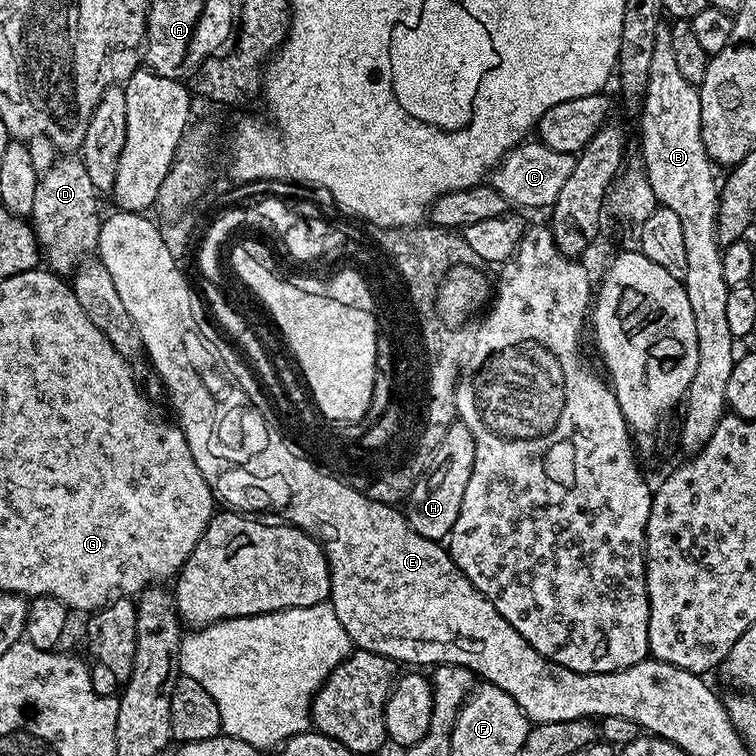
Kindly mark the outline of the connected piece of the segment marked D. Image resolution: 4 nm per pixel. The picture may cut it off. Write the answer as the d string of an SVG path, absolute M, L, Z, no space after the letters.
M64 154L44 174L41 175L36 185L34 198L30 202L32 216L30 223L36 240L41 246L41 253L47 267L56 275L68 276L75 273L85 260L89 259L95 252L98 244L98 234L101 232L102 211L98 199L99 192L86 171L86 166L81 157L74 154Z

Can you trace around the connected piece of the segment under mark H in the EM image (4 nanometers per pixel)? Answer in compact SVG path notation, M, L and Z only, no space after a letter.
M455 422L446 431L442 446L432 456L426 475L421 483L414 486L406 501L408 524L422 538L443 541L452 532L454 522L458 522L458 510L462 510L462 494L466 494L466 482L474 466L474 438L465 424Z

